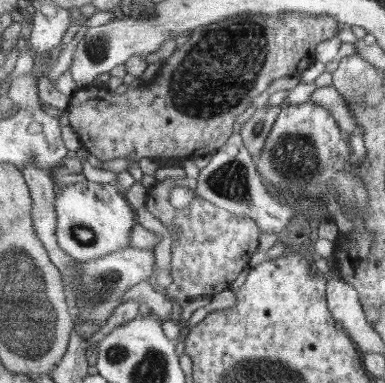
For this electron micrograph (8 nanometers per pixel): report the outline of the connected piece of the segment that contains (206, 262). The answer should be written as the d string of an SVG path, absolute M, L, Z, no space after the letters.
M167 178L157 183L149 190L149 198L147 198L147 210L165 227L172 226L177 231L177 240L174 241L173 252L171 253L171 286L164 291L168 297L175 297L176 300L188 302L194 300L198 296L205 294L217 294L228 290L231 282L235 282L239 278L239 274L249 267L253 255L257 253L259 248L259 236L261 229L251 218L242 218L228 212L225 208L220 208L213 204L210 200L195 194L193 204L187 209L174 208L169 200L171 188L175 186L187 186L191 190L196 190L198 180L193 178Z

